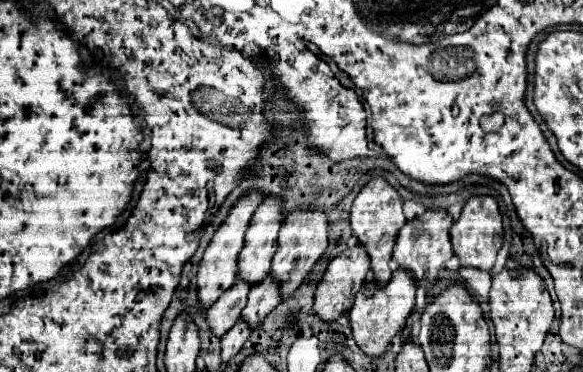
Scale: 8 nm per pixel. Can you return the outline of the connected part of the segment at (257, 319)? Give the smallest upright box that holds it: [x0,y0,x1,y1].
[242,277,280,329]

